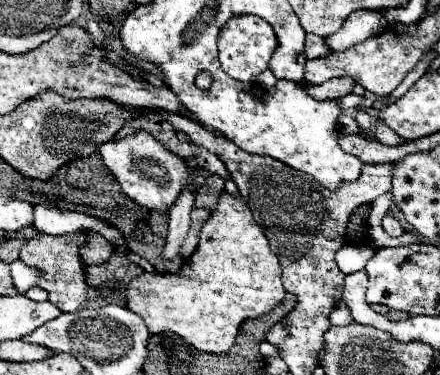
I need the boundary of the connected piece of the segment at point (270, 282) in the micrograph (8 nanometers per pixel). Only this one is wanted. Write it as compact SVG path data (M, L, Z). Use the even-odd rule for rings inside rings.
M222 193L214 215L206 221L200 231L200 243L192 257L188 257L178 273L142 273L132 279L126 295L126 307L138 313L148 325L150 333L172 331L184 337L192 347L208 353L226 353L236 339L238 327L246 319L262 317L274 311L284 301L284 287L280 281L282 269L276 255L270 251L268 239L264 237L260 225L254 221L248 205L240 195L232 197Z

